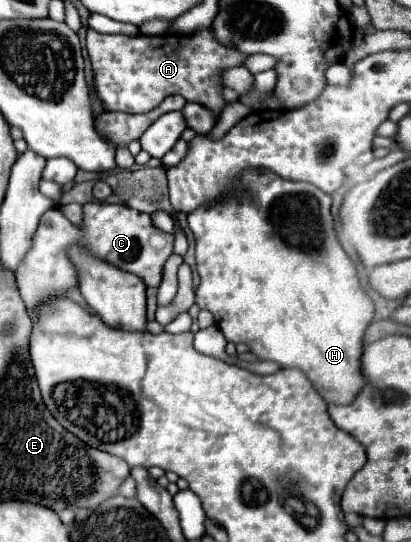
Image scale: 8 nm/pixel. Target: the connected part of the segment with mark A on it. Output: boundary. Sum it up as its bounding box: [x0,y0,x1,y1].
[87,29,245,113]

